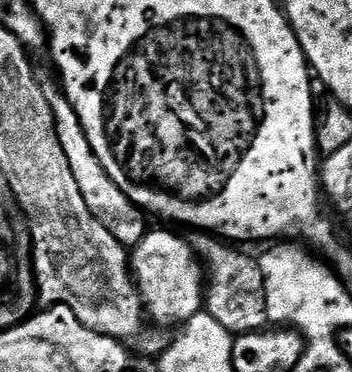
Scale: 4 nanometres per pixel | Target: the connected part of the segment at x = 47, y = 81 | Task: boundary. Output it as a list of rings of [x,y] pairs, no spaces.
[[[38,69],[37,79],[43,88],[43,94],[47,96],[47,104],[51,104],[59,144],[63,144],[67,164],[71,164],[75,184],[78,186],[80,194],[83,195],[83,200],[86,202],[91,216],[95,216],[95,220],[99,220],[99,224],[103,224],[103,228],[107,228],[107,232],[111,232],[111,236],[115,236],[115,240],[119,240],[121,246],[135,247],[144,240],[147,233],[146,211],[136,206],[127,196],[127,192],[123,192],[123,188],[119,188],[119,184],[115,184],[115,180],[111,180],[111,176],[107,176],[107,168],[103,168],[103,164],[99,164],[99,156],[95,156],[95,152],[91,148],[91,140],[87,140],[87,132],[83,132],[83,124],[79,120],[75,108],[69,102],[69,97],[59,85],[54,71],[49,70]]]

